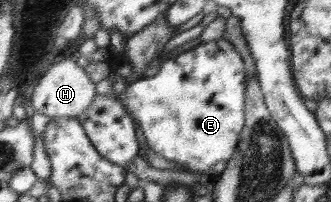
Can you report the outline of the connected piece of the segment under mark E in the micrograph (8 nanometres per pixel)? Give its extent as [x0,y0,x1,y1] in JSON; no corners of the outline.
[117,38,246,177]

